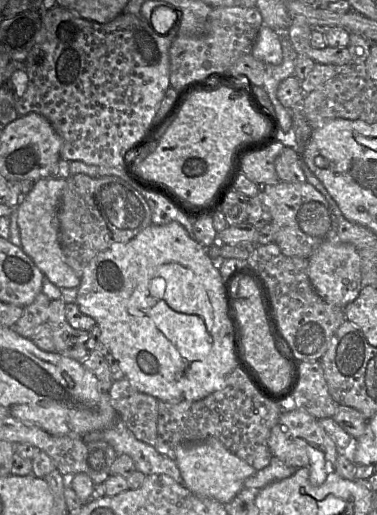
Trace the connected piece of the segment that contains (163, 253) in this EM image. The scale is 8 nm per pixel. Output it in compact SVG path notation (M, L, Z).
M170 222L160 226L150 225L130 241L113 245L97 254L89 262L80 278L76 304L83 314L95 319L100 328L102 342L118 361L125 378L129 380L136 390L154 396L159 401L196 402L216 391L225 389L229 385L230 374L237 367L233 350L232 329L224 293L224 281L225 278L222 279L217 269L217 263L208 256L206 248L191 237L179 223Z

